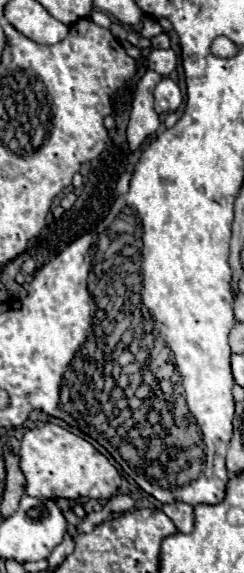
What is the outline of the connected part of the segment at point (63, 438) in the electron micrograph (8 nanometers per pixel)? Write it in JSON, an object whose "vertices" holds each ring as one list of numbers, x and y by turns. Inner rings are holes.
{"vertices":[[52,422,30,428,24,434,20,442,20,470,26,476,26,494,44,496,46,500,48,498,108,500,110,496,116,494,122,480,116,466,88,440]]}

